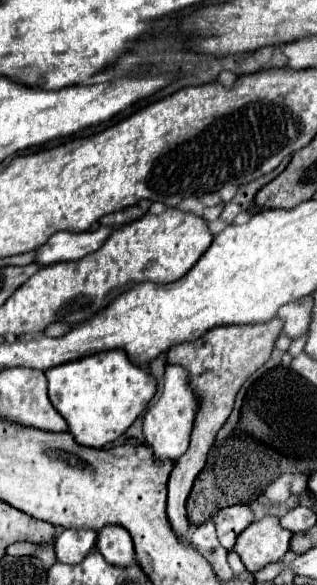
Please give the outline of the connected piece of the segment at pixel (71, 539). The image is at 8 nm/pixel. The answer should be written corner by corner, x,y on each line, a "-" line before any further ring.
64,529
56,537
56,557
60,563
80,563
90,549
96,547
96,533
92,529

